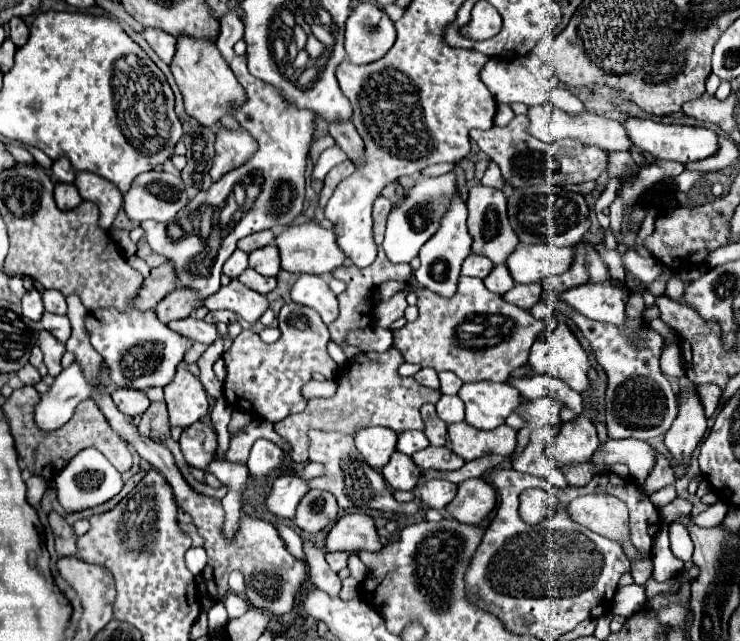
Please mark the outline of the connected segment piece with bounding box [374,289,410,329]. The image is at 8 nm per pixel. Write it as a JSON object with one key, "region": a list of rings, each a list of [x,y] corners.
{"region":[[[402,289],[398,293],[394,293],[390,299],[382,301],[376,309],[374,309],[374,317],[376,317],[376,323],[384,329],[390,329],[390,325],[400,319],[404,315],[404,309],[408,307],[406,303],[406,295],[410,293],[410,289]]]}

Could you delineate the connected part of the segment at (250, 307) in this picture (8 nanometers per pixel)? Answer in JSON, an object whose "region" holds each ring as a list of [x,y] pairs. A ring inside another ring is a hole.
{"region":[[[232,279],[226,287],[220,287],[218,293],[208,297],[204,301],[208,311],[216,309],[230,309],[238,317],[242,317],[248,323],[256,323],[260,315],[268,309],[266,295],[260,295],[246,285],[242,285],[238,279]]]}

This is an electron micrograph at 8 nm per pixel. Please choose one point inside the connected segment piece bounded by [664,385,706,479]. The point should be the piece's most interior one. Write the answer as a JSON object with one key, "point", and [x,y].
{"point":[686,432]}

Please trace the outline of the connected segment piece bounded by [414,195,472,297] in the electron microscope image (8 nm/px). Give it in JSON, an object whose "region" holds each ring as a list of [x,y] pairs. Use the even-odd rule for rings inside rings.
{"region":[[[460,195],[452,197],[450,209],[444,215],[438,233],[428,243],[424,243],[424,247],[420,249],[420,263],[422,265],[414,273],[416,281],[422,287],[426,287],[426,289],[430,289],[430,291],[434,291],[434,293],[438,293],[442,297],[452,297],[456,293],[458,277],[460,277],[460,267],[462,267],[464,259],[472,253],[472,249],[470,249],[472,237],[468,235],[468,229],[466,229],[466,217],[468,217],[466,215],[466,205],[462,203]]]}

